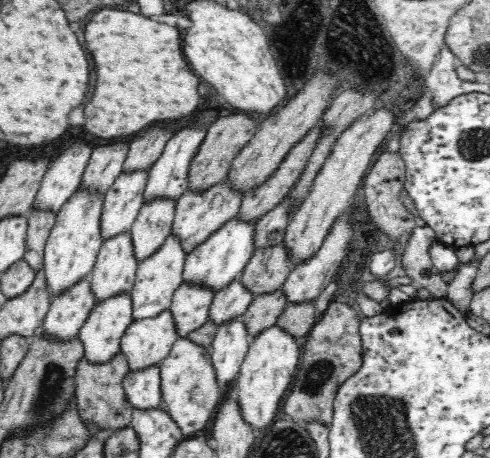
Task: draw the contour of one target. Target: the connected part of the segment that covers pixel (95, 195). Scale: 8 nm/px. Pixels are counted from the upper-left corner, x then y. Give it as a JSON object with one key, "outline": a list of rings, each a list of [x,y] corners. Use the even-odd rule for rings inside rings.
{"outline":[[[80,185],[55,213],[57,216],[46,241],[43,261],[45,278],[53,295],[64,293],[82,277],[90,276],[104,241],[100,227],[104,198],[105,193]]]}

